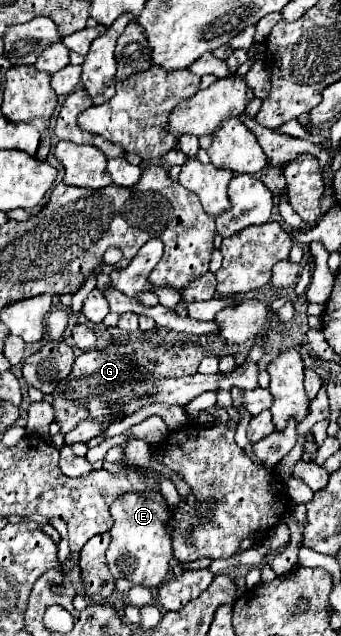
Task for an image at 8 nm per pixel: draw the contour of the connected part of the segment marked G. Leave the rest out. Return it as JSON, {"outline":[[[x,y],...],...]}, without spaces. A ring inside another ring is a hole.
{"outline":[[[161,337],[137,339],[125,345],[109,345],[101,351],[81,353],[75,363],[71,377],[59,383],[59,389],[53,393],[55,421],[61,427],[61,433],[73,431],[81,419],[95,419],[99,423],[115,423],[123,419],[119,415],[121,405],[127,401],[139,399],[147,391],[147,383],[153,379],[165,377],[185,377],[195,375],[203,357],[221,357],[217,353],[205,351],[199,343],[189,341],[165,341]]]}

